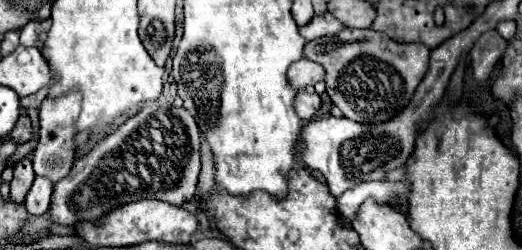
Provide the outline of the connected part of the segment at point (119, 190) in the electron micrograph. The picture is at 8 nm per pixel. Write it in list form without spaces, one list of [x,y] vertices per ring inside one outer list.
[[[148,101],[134,117],[126,119],[114,133],[96,143],[90,153],[80,157],[70,175],[54,185],[50,203],[50,221],[58,225],[72,225],[76,221],[98,221],[110,209],[138,201],[160,199],[172,205],[184,205],[196,193],[196,181],[200,173],[200,137],[194,117],[184,107],[166,107],[158,101]]]

